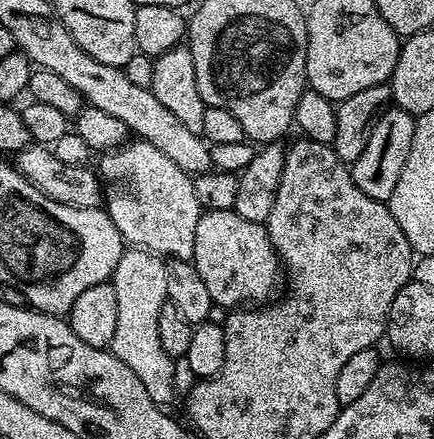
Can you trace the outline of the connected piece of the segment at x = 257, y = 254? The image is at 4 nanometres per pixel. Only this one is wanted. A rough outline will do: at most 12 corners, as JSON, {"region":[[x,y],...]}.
{"region":[[203,210],[193,264],[216,307],[267,304],[281,263],[262,222]]}

